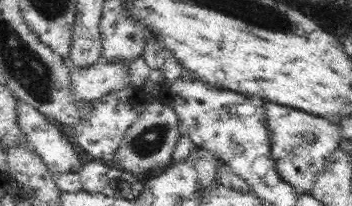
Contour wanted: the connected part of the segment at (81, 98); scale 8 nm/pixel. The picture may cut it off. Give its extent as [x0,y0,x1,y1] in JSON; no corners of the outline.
[63,55,130,103]

